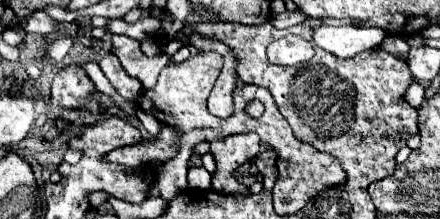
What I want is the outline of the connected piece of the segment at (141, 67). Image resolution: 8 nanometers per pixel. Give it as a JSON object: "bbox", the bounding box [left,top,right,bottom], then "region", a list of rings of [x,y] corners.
{"bbox":[111,34,169,90],"region":[[[125,34],[111,36],[111,42],[113,42],[113,48],[115,48],[115,56],[121,60],[123,68],[131,76],[139,78],[145,90],[153,88],[153,84],[157,84],[159,72],[169,62],[169,56],[165,56],[165,54],[159,54],[159,58],[143,56],[141,50],[139,50],[139,40],[129,38]]]}

